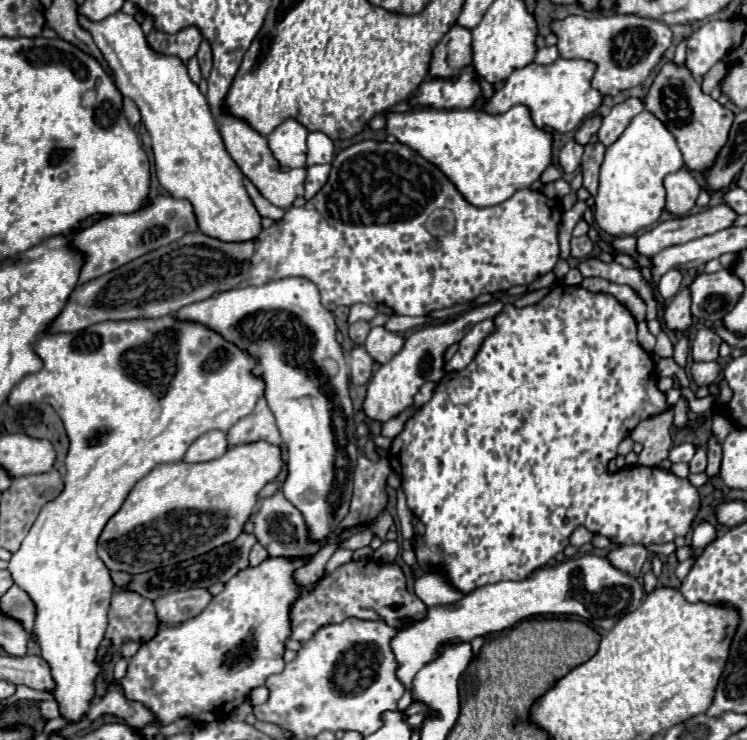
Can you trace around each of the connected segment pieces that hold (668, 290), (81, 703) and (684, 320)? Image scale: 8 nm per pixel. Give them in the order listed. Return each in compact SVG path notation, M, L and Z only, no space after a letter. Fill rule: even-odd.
M670 270L666 272L660 282L658 282L658 292L662 294L662 298L672 298L682 286L682 276L678 270Z
M172 314L160 316L160 318L136 318L136 320L124 320L124 322L98 322L98 324L92 324L90 328L86 328L86 330L70 332L70 334L60 334L60 332L58 334L44 334L36 342L34 350L42 358L44 368L40 372L24 376L14 386L14 390L10 392L8 404L10 406L18 406L18 404L24 404L24 402L26 404L46 402L46 404L50 404L58 412L58 416L64 422L64 430L68 434L68 440L70 440L70 448L68 448L68 454L66 454L66 470L68 472L66 472L66 478L64 478L64 490L60 492L60 498L48 502L48 506L44 506L44 510L40 510L40 514L34 520L34 524L32 524L28 536L24 538L20 550L15 552L9 560L8 570L16 586L20 586L30 596L30 600L34 602L36 618L34 618L32 634L36 636L36 642L40 646L40 656L50 666L50 674L52 674L52 680L54 680L54 688L50 690L50 694L58 702L60 716L64 720L76 724L76 722L80 722L86 716L86 712L90 710L90 702L92 702L92 698L96 694L96 686L94 684L96 684L96 678L100 674L100 666L96 664L96 660L98 660L98 646L100 646L100 642L104 638L104 632L106 632L108 608L110 608L110 598L112 598L112 592L114 592L114 582L110 578L110 570L104 566L104 562L98 558L98 552L96 552L96 542L98 542L100 532L104 530L106 522L120 510L120 506L128 498L128 494L134 488L134 484L140 478L144 478L152 468L156 468L158 464L164 464L164 462L180 462L184 458L188 446L198 436L202 436L208 430L224 430L226 432L240 418L248 416L254 410L256 402L264 396L264 380L260 376L252 374L252 370L256 366L256 358L254 356L250 356L248 352L240 350L238 346L234 346L232 342L228 342L218 332L210 330L208 326L198 324L198 322L178 320ZM10 562L16 564L16 572L10 570Z
M682 288L670 302L670 306L664 312L664 322L668 328L684 332L692 324L690 314L690 288Z

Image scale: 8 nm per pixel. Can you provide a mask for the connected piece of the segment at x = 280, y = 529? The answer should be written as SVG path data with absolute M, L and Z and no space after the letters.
M276 492L268 498L262 498L250 520L254 524L256 540L268 550L270 556L310 556L310 554L316 554L322 548L322 544L310 542L308 530L304 526L304 518L302 518L300 510L296 510L282 496L282 492Z

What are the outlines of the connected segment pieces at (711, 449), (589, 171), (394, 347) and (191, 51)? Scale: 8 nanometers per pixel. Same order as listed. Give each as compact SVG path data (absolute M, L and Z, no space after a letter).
M710 438L710 444L708 444L708 468L706 468L708 478L718 476L720 460L722 460L722 446L714 438Z
M602 142L596 144L586 144L584 150L584 158L582 158L582 176L584 176L584 188L594 196L598 190L598 174L600 174L600 166L604 160L604 152L606 146Z
M380 326L372 328L366 342L364 342L366 352L378 364L388 362L394 354L398 354L400 346L404 346L404 338L400 338L394 332L388 332L386 328L380 328Z
M190 26L190 28L184 28L176 34L166 34L166 32L158 32L158 30L152 30L148 34L148 42L150 46L160 52L160 54L172 54L172 56L178 56L182 58L184 62L188 62L188 58L192 58L202 42L202 34L196 26Z

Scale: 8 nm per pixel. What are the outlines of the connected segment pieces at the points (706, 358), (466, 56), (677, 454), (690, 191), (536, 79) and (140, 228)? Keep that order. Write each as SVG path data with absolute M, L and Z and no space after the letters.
M700 328L692 342L692 358L694 362L712 362L718 360L718 346L722 338L710 328Z
M454 24L438 42L430 62L430 78L454 78L462 68L472 64L472 34L468 28Z
M680 444L680 446L674 446L670 450L670 462L690 462L692 456L696 454L696 446L694 444Z
M686 168L668 174L664 178L664 188L666 188L666 210L676 216L688 214L694 208L696 198L700 194L696 178Z
M558 58L554 64L548 64L548 66L538 66L532 62L516 70L504 82L504 86L494 92L494 96L486 104L482 104L484 100L478 100L474 108L482 108L488 114L502 114L516 104L524 104L530 108L530 114L538 128L570 132L570 130L576 130L580 122L586 116L594 114L602 104L602 94L596 94L596 90L592 90L592 84L590 84L592 70L596 70L596 66L584 60Z
M156 196L136 212L108 216L86 230L72 234L74 248L84 252L84 256L86 256L78 284L90 282L98 276L104 276L140 256L152 252L152 250L168 246L168 244L180 240L184 234L194 232L196 228L198 228L198 222L196 222L192 204L188 200L178 200L172 196Z

